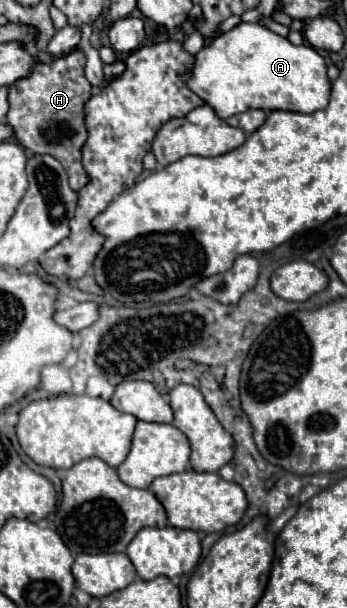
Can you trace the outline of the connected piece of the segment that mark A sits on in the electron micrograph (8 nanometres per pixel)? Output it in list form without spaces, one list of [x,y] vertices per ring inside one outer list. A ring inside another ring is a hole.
[[[239,23],[235,29],[219,35],[213,39],[209,47],[203,47],[195,55],[195,67],[189,75],[183,75],[187,87],[197,93],[203,101],[207,101],[221,119],[231,115],[249,111],[249,109],[263,109],[263,111],[299,111],[299,113],[313,113],[325,109],[329,103],[331,81],[327,77],[325,59],[309,45],[293,45],[289,39],[279,37],[277,33],[261,27],[259,23]]]

